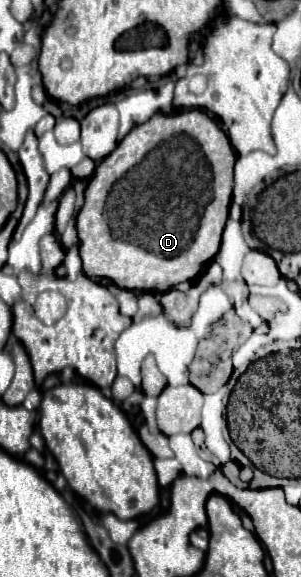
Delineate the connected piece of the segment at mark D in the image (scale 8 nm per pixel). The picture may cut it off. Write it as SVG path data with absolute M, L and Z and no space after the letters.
M181 109L171 113L155 113L149 123L143 123L143 127L133 127L131 133L127 133L115 151L107 155L95 169L87 189L85 189L85 205L77 215L77 231L79 231L79 251L83 259L83 271L89 277L107 277L115 281L119 287L131 289L131 291L167 291L175 287L181 281L191 281L199 275L201 267L211 261L221 245L221 233L229 215L229 201L233 191L233 165L235 165L235 149L229 141L229 137L221 131L221 127L215 123L211 115L207 115L201 109Z

